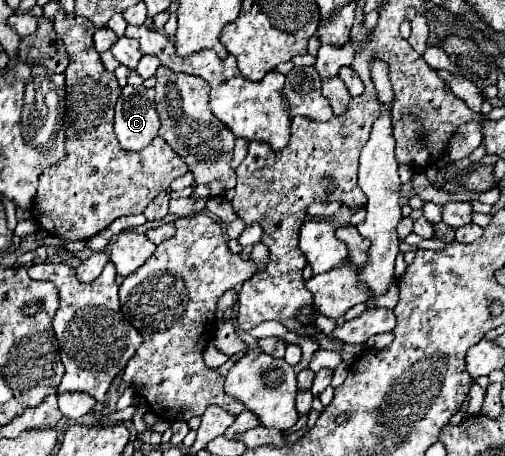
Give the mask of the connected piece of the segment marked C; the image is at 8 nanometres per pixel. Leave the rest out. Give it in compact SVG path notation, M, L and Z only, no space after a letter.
M127 85L115 107L115 135L123 149L141 151L145 149L161 127L155 109L155 91L143 85Z

